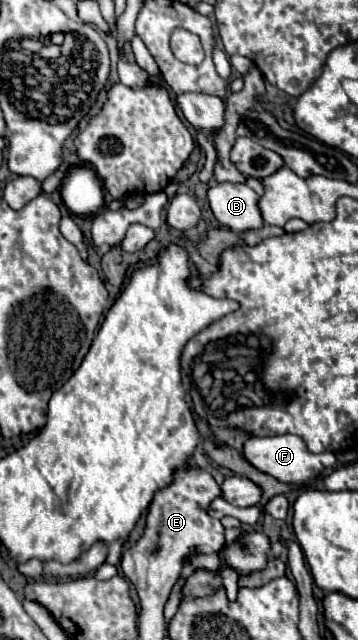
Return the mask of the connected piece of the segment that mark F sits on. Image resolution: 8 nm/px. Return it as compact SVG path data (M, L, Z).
M284 434L284 436L272 436L272 438L250 438L244 444L244 458L256 466L258 470L274 476L280 482L288 482L288 484L302 484L314 476L318 476L324 468L330 468L336 464L336 458L332 452L322 452L322 454L312 454L304 440L300 440L298 436L292 434Z

